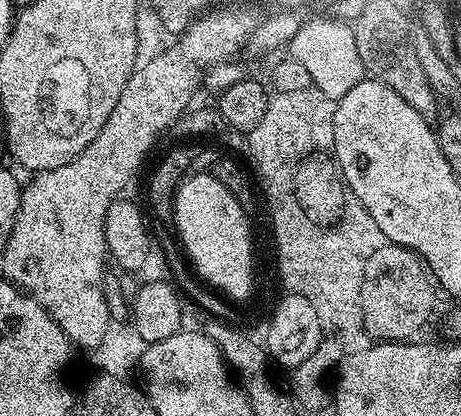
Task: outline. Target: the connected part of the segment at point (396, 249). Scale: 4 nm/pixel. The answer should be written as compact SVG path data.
M391 243L385 251L369 254L364 258L361 291L357 297L365 303L365 317L370 329L370 338L377 341L409 341L416 331L425 327L433 315L437 303L438 288L425 261L420 255Z

